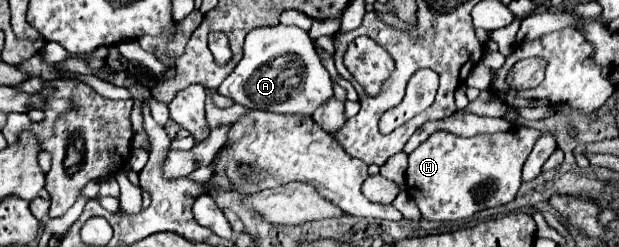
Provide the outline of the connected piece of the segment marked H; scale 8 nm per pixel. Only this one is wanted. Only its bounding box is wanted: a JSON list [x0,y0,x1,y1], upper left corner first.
[406,126,538,220]

